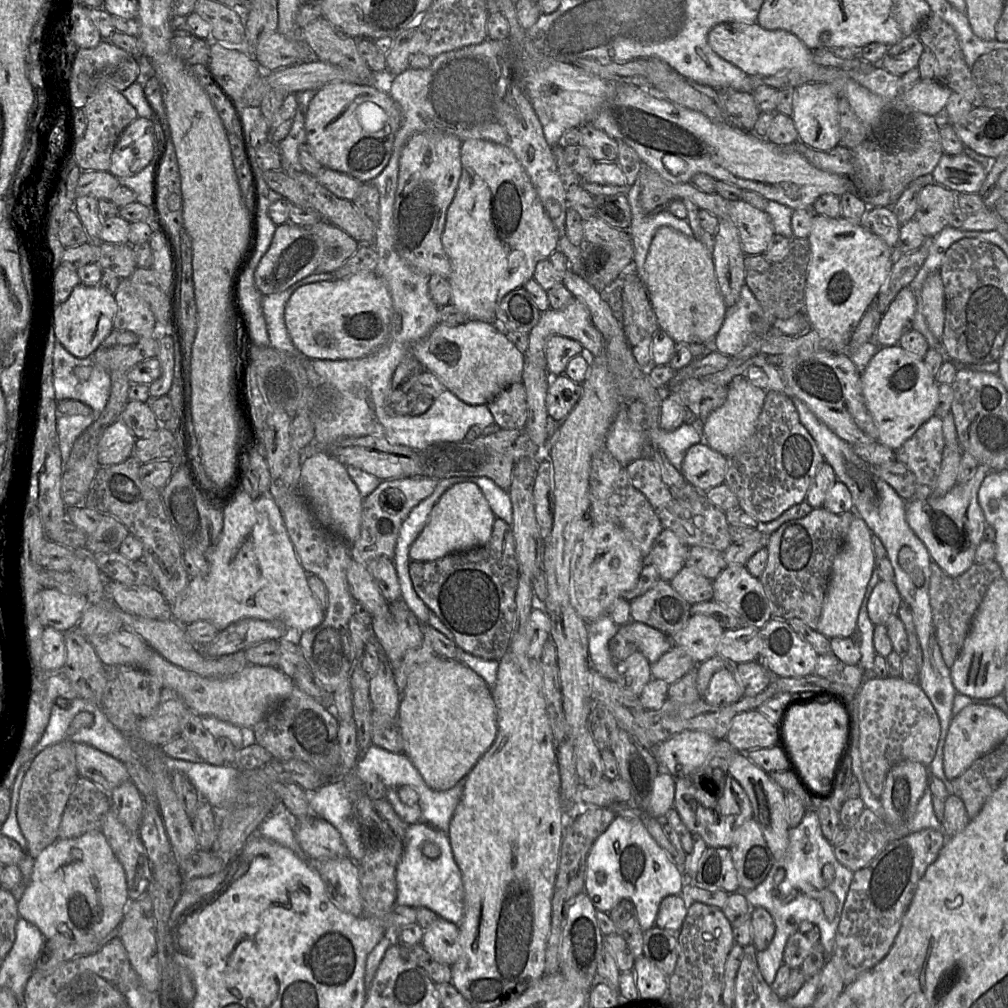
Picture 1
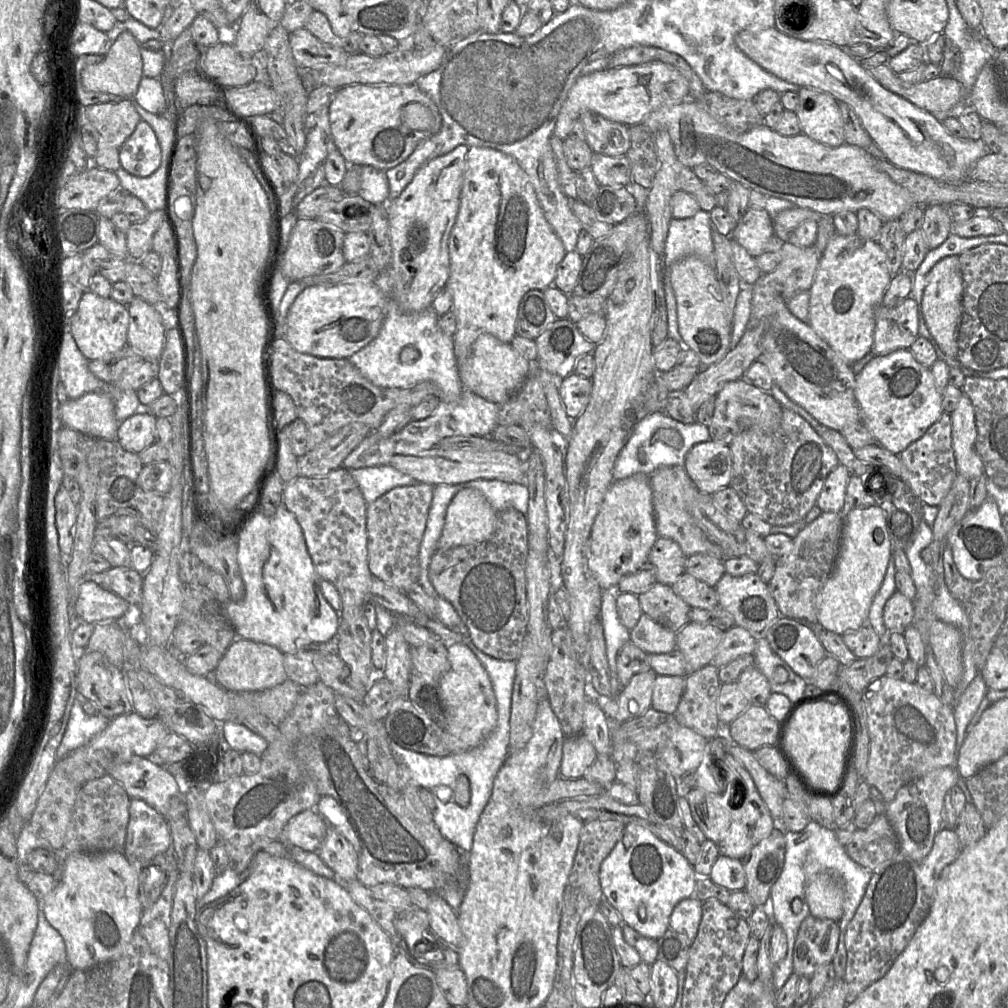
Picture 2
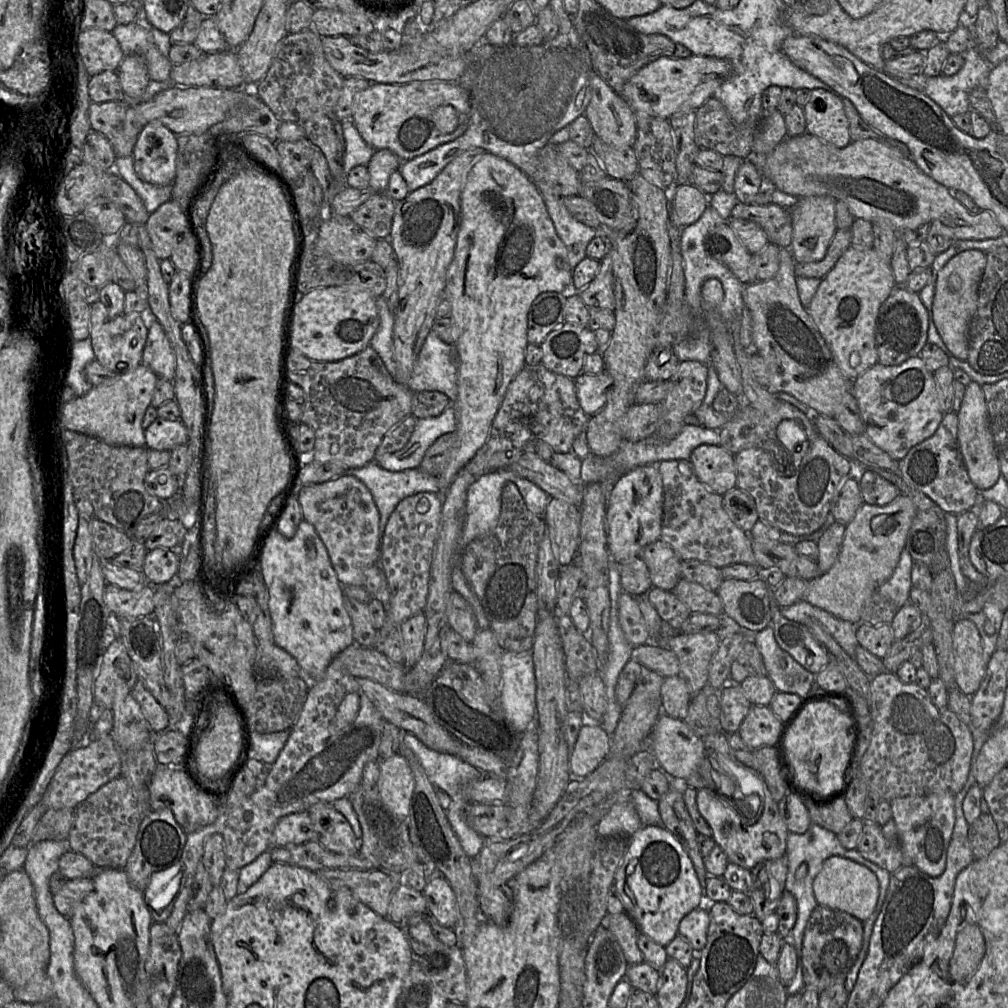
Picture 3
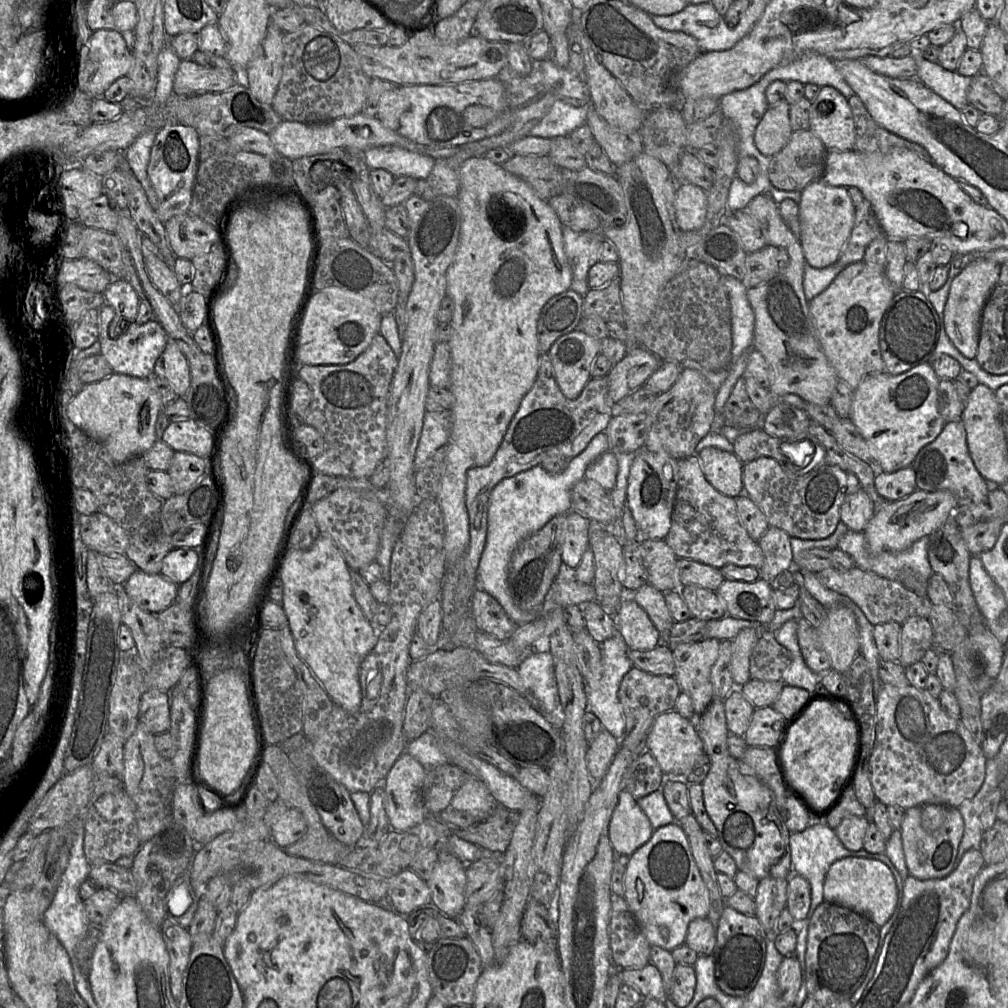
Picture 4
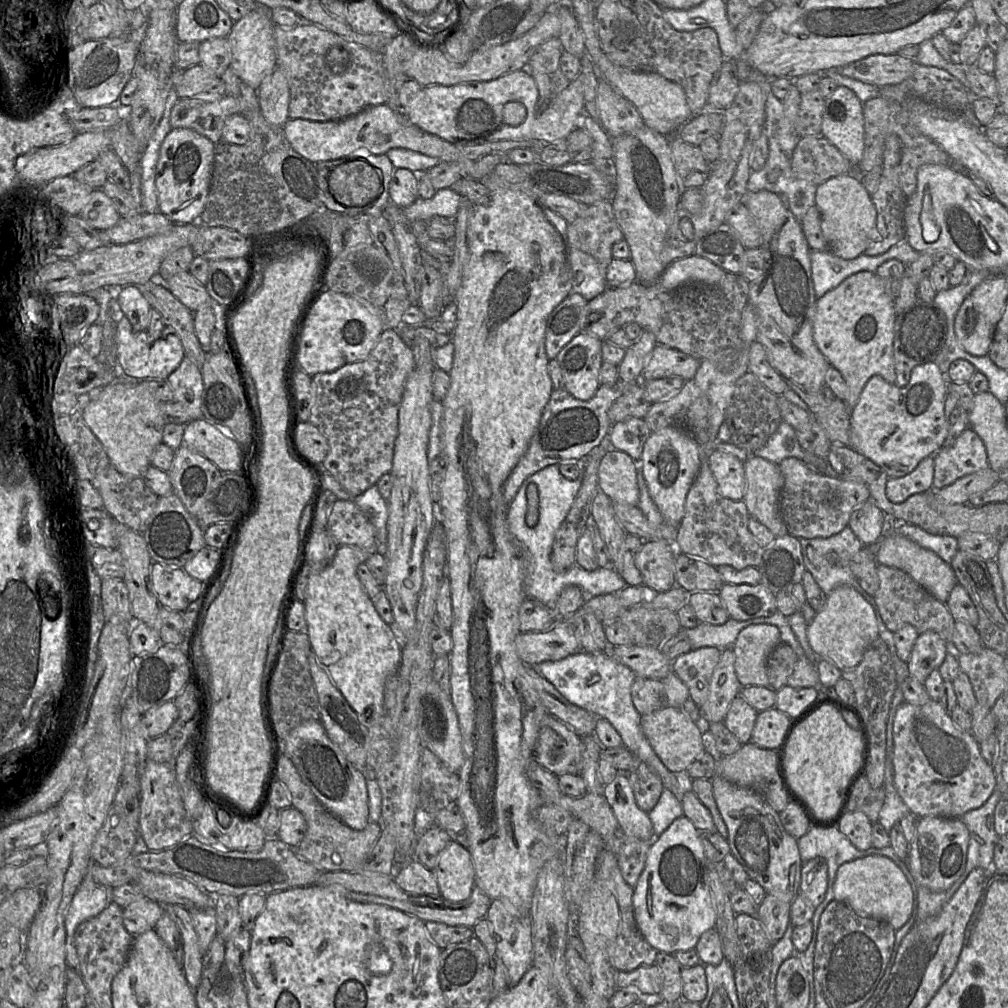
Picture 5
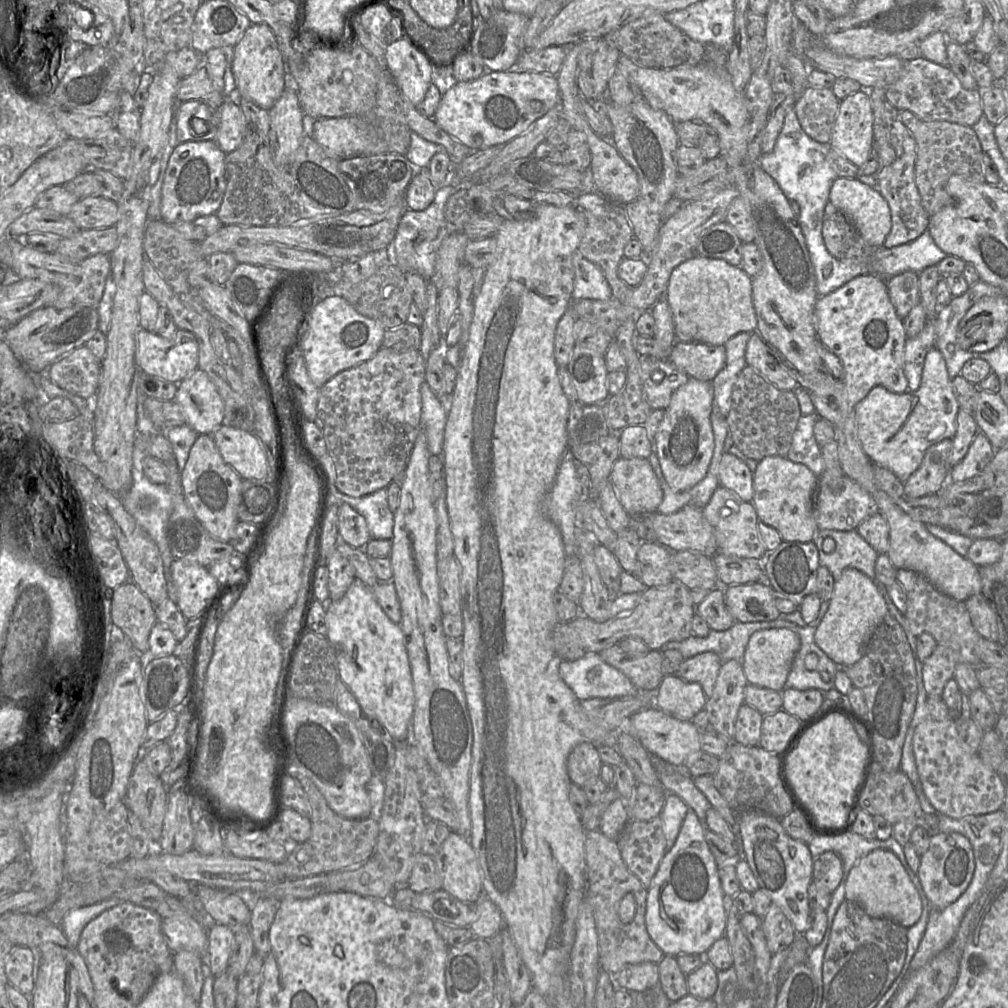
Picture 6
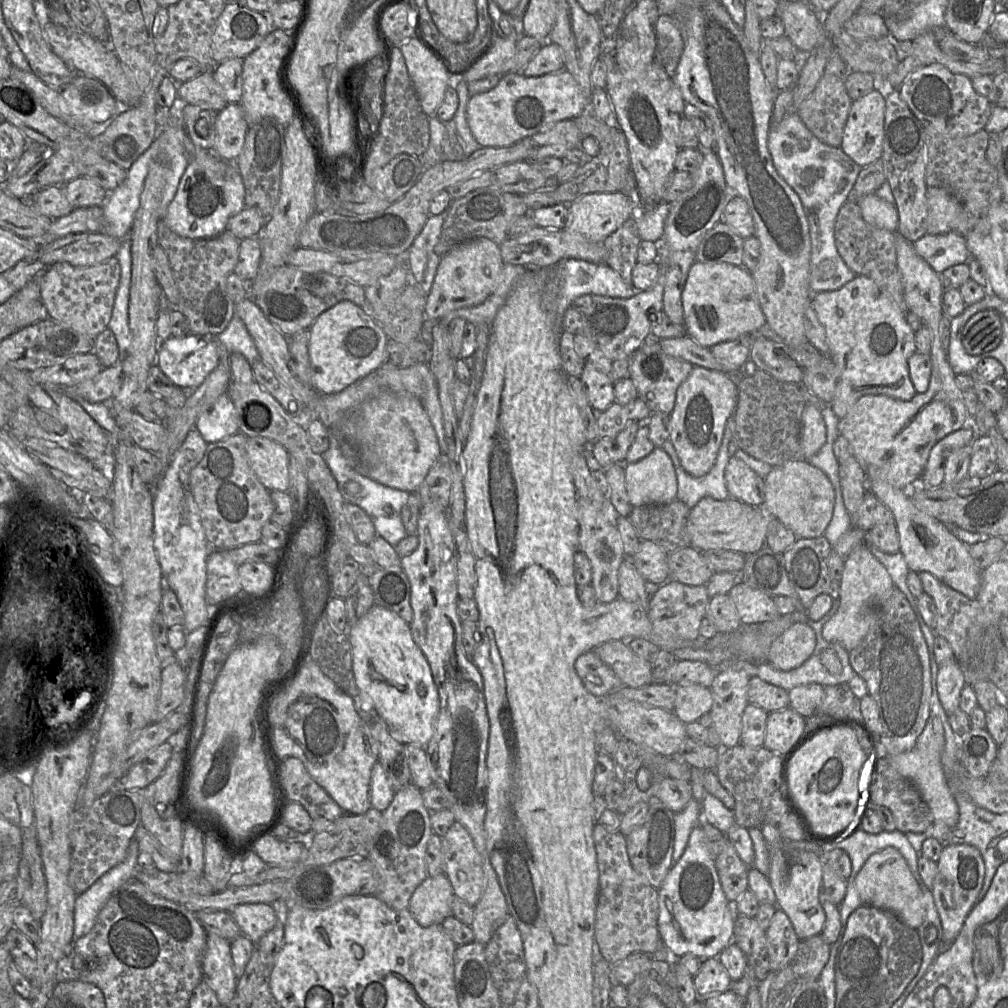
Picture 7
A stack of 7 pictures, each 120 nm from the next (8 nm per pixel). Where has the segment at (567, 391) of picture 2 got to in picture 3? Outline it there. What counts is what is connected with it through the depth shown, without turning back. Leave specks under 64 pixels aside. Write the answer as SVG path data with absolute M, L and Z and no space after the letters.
M606 371L596 375L583 372L574 379L574 383L581 408L592 416L605 406L613 378Z

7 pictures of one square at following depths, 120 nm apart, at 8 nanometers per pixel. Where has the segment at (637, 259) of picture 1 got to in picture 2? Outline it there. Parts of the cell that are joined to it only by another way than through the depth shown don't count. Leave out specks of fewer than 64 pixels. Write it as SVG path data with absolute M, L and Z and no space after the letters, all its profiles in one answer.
M699 210L686 219L672 218L663 252L667 267L683 257L695 255L713 266L713 240L710 212Z

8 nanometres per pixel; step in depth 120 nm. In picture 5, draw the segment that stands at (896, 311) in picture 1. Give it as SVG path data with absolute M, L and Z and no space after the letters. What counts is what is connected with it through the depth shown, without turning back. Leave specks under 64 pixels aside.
M917 299L915 304L896 315L893 339L893 360L896 372L895 384L905 386L914 367L932 362L944 346L947 322L944 312L934 303Z

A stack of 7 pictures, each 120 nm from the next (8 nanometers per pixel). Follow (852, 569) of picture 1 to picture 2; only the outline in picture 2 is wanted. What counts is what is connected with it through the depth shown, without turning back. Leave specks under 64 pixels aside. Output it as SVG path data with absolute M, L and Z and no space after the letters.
M871 506L846 511L839 552L833 570L816 599L817 625L819 628L844 635L864 626L867 623L873 598L886 576L892 557L893 547L887 528L885 512L881 507Z

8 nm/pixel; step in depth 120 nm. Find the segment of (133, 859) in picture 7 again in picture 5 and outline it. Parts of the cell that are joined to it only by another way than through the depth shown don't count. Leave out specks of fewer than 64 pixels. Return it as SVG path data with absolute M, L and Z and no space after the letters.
M88 870L73 895L64 919L66 962L69 968L80 974L81 966L74 940L76 929L82 922L99 915L109 903L109 888L96 883L89 875Z

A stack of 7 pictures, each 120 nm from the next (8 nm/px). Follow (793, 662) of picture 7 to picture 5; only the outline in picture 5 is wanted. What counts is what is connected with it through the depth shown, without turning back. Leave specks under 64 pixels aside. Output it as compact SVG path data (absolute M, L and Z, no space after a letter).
M770 624L750 625L739 633L734 645L735 671L742 688L747 686L769 686L767 660L773 649L781 643L779 629Z

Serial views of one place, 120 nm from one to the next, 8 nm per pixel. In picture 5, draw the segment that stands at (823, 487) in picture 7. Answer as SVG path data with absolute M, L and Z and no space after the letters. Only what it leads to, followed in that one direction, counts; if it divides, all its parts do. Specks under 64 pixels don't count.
M757 455L744 462L745 495L750 516L765 525L776 537L788 535L779 508L784 479L778 464Z

